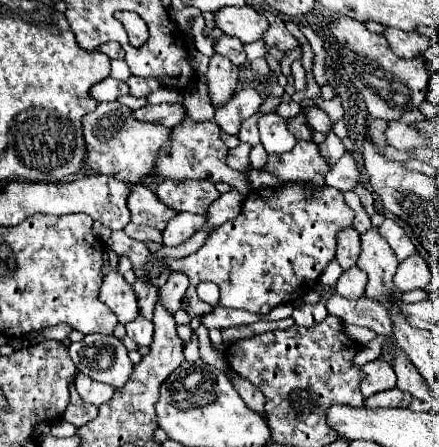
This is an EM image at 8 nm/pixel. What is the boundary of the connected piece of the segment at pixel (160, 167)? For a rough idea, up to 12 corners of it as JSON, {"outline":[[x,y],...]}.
{"outline":[[188,113],[154,163],[158,181],[226,181],[250,193],[230,169],[220,127]]}

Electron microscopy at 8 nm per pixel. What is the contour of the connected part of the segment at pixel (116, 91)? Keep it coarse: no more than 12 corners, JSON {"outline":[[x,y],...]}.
{"outline":[[104,79],[90,89],[94,101],[114,101],[128,93],[118,79]]}

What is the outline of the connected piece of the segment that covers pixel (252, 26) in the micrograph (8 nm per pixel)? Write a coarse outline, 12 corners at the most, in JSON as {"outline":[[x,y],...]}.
{"outline":[[248,5],[220,9],[214,21],[242,43],[262,39],[268,21]]}

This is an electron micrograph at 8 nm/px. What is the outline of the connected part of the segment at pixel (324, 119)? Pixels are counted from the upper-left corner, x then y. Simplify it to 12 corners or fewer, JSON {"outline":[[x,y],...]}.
{"outline":[[306,105],[310,127],[324,135],[330,129],[330,117],[324,111]]}

